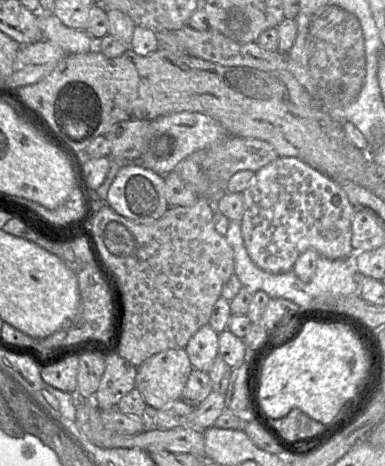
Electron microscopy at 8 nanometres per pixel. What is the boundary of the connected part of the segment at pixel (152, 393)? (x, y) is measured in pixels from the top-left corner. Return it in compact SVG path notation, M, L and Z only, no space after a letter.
M169 349L146 360L137 369L135 388L146 405L160 410L181 399L193 366L185 349Z

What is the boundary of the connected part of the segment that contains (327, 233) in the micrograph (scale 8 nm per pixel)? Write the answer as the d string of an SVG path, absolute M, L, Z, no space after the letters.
M278 157L276 160L255 172L251 183L242 192L242 196L244 200L244 214L241 220L242 236L249 257L260 269L272 274L282 274L289 272L293 270L298 257L307 249L314 249L319 253L320 256L324 256L333 260L343 259L351 254L353 250L352 219L356 211L355 207L350 203L346 192L339 186L336 181L312 168L304 161L295 157Z

